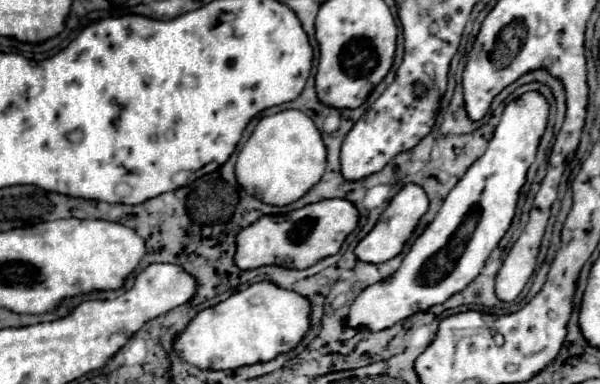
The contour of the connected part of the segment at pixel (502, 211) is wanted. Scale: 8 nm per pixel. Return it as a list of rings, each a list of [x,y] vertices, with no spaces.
[[[535,91],[521,95],[505,107],[483,157],[467,169],[461,181],[445,197],[435,219],[413,241],[401,267],[387,279],[365,287],[355,297],[345,317],[347,327],[365,327],[369,331],[393,327],[401,319],[445,303],[481,273],[485,259],[511,225],[519,189],[525,183],[527,169],[535,161],[539,139],[547,127],[547,115],[549,103]]]

